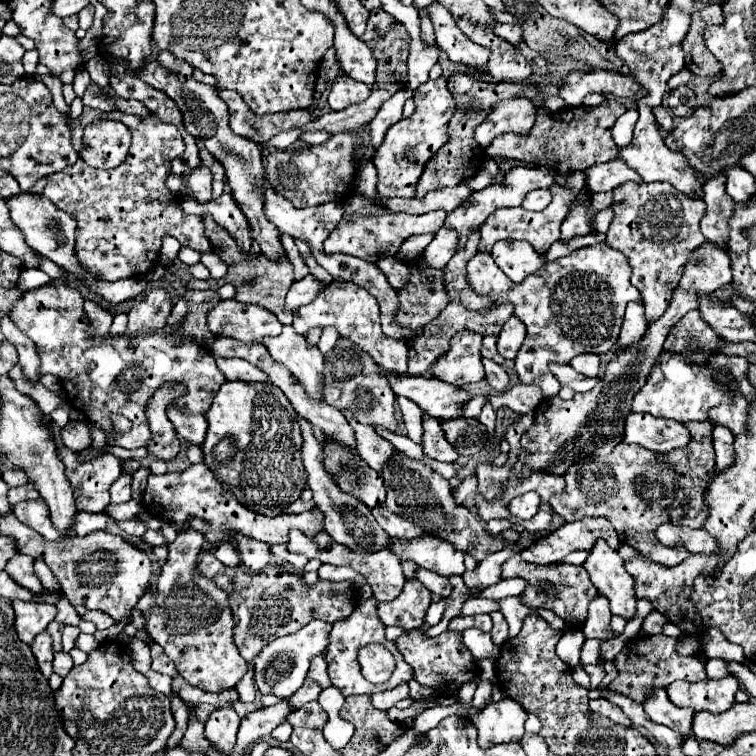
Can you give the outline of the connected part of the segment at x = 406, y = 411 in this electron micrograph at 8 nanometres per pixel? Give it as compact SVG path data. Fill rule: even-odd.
M397 397L397 403L399 403L399 409L401 409L401 415L403 415L403 423L407 427L407 437L411 441L417 441L421 443L421 417L423 417L423 411L407 397Z

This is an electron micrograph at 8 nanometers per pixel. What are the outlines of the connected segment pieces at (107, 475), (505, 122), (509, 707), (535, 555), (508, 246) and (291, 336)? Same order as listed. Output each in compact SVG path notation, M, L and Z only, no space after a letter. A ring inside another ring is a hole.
M59 447L59 457L65 463L65 475L73 485L79 511L103 513L109 505L109 487L121 475L121 461L113 455L101 455L89 463L77 461L75 451Z
M509 99L493 105L489 117L477 127L477 143L487 149L491 141L501 133L519 133L529 135L535 123L537 109L529 99Z
M505 697L499 703L487 705L481 713L473 717L473 723L479 731L481 749L489 749L499 743L521 741L525 721L527 721L525 709L509 697Z
M585 517L575 523L565 523L561 529L537 539L519 555L527 563L549 565L561 561L571 551L593 549L597 539L607 541L607 545L615 551L619 551L621 547L617 533L613 531L613 525L605 521L605 517Z
M499 241L493 245L491 251L497 267L501 267L501 271L507 275L507 267L511 277L519 283L523 281L529 273L535 273L537 269L543 267L543 257L539 253L535 253L535 249L521 241L521 243L507 243L507 241Z
M285 327L279 337L265 337L263 345L299 379L311 397L323 399L323 353L317 345L307 343L307 335Z

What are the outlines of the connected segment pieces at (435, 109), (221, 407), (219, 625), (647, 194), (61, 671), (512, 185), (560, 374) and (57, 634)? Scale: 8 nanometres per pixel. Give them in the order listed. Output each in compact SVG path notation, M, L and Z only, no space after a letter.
M435 79L423 83L415 91L415 113L407 119L401 119L397 125L391 125L385 133L383 145L373 157L377 169L377 193L381 197L415 197L415 185L427 165L427 161L447 143L447 125L453 117L455 101L447 89L447 81Z
M243 381L221 385L209 413L205 413L209 427L205 441L201 443L201 451L205 465L213 469L217 481L221 481L221 485L229 489L241 505L261 515L279 515L283 513L281 509L295 503L307 487L305 467L301 465L301 427L297 425L297 411L289 405L285 395L283 399L257 399L257 393L257 387Z
M181 531L177 539L167 547L169 557L161 567L155 589L155 605L145 613L145 629L149 637L159 643L167 657L177 667L177 673L191 685L219 693L233 689L247 673L247 661L239 655L233 641L233 613L229 609L227 593L219 589L207 577L197 573L197 555L201 553L205 537L199 531Z
M625 183L613 189L613 223L605 243L627 255L631 265L631 281L641 291L647 321L655 321L665 313L671 293L681 279L685 261L705 243L699 221L705 215L703 199L689 199L669 183Z
M61 651L61 653L55 653L55 661L53 661L53 671L59 675L59 677L65 677L73 667L73 659L69 653Z
M533 165L533 167L513 167L505 175L505 183L503 185L489 185L483 191L471 193L471 197L469 197L469 201L465 201L465 205L459 205L455 211L451 211L447 215L445 227L451 227L451 229L459 231L459 235L461 235L459 249L461 249L461 245L465 245L465 241L469 239L469 233L479 229L487 221L487 217L495 211L495 207L497 209L501 209L501 207L517 207L517 205L523 203L523 199L525 199L525 195L529 191L547 189L553 181L555 181L555 173L551 169L547 169L547 167L537 167L537 165Z
M551 365L551 373L557 377L557 381L561 385L571 387L573 391L591 391L595 387L595 383L597 383L597 379L583 377L581 373L571 369L569 365Z
M51 621L51 625L47 627L47 633L53 637L53 651L61 651L61 649L63 649L63 645L61 645L63 627L65 627L65 625L61 625L61 623L57 623L57 621Z

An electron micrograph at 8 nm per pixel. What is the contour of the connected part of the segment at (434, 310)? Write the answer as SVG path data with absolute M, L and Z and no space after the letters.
M421 255L417 259L405 261L405 265L411 273L407 285L397 291L399 309L395 313L395 319L401 327L421 329L449 303L443 269L429 267Z

